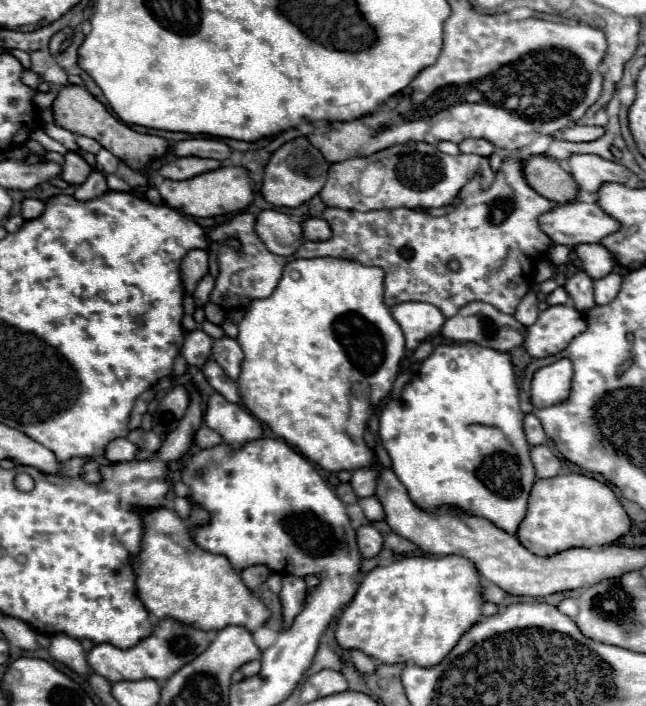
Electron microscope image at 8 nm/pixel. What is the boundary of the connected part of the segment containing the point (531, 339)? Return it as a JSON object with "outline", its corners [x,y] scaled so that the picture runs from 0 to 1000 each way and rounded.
{"outline":[[[848,433],[836,442],[830,459],[817,462],[811,493],[824,507],[858,504],[904,467],[907,453],[889,433]]]}

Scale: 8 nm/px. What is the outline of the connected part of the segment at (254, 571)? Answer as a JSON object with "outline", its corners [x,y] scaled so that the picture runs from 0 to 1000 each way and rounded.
{"outline":[[[390,802],[390,805],[381,805],[381,807],[375,807],[375,822],[378,822],[378,827],[384,830],[384,836],[396,836],[396,833],[402,833],[409,824],[412,824],[412,819],[418,816],[421,810],[415,807],[415,805],[409,805],[409,802]]]}

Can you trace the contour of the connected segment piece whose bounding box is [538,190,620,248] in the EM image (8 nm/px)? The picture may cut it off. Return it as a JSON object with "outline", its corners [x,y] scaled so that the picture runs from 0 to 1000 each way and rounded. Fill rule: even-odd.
{"outline":[[[926,269],[910,275],[923,275],[923,286],[901,286],[895,283],[893,276],[889,286],[861,289],[854,297],[836,303],[833,320],[858,346],[873,346],[882,351],[889,351],[892,346],[916,346],[916,343],[929,343],[935,334],[950,331],[960,323],[960,317],[926,292]]]}

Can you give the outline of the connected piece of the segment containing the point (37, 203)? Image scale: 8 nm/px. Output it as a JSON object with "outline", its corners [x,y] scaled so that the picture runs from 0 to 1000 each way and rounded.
{"outline":[[[43,280],[43,283],[34,286],[34,309],[37,309],[37,312],[59,309],[65,300],[68,300],[68,286],[65,286],[65,283]]]}

